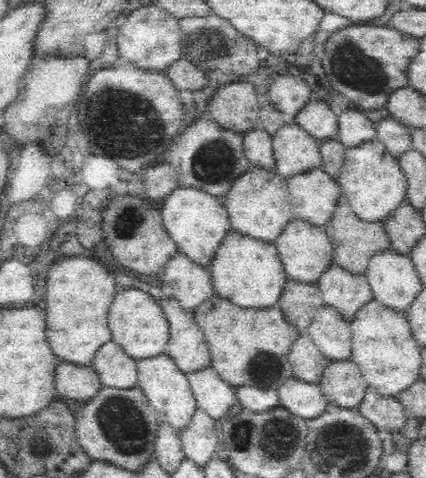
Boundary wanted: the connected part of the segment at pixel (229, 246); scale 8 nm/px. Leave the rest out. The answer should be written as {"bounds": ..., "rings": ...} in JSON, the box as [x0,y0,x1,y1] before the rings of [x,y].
{"bounds":[207,231,289,308],"rings":[[[231,231],[221,239],[207,270],[214,294],[242,308],[262,308],[277,304],[283,286],[289,279],[273,242],[236,231]]]}

